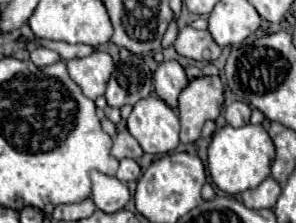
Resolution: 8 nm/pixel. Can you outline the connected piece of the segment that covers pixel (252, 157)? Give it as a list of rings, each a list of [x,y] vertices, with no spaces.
[[[252,123],[238,129],[224,125],[220,131],[212,135],[208,147],[208,171],[212,175],[212,181],[230,195],[242,193],[246,189],[256,189],[256,185],[260,185],[270,175],[272,159],[274,159],[274,145],[268,131],[262,125]]]

